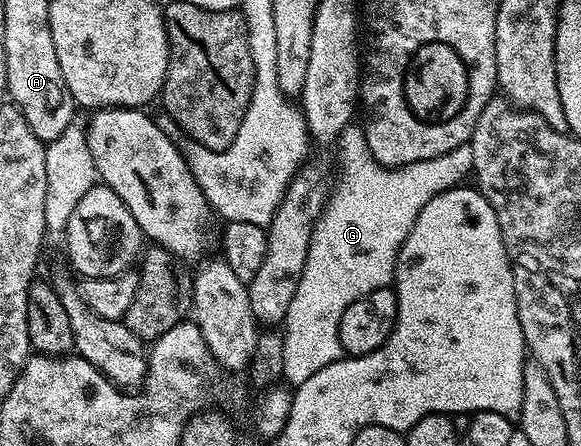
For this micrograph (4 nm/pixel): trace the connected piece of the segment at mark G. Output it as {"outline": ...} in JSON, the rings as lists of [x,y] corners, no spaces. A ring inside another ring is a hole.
{"outline":[[[352,123],[343,128],[337,138],[338,145],[343,174],[337,177],[337,184],[327,204],[323,206],[323,214],[315,223],[309,243],[309,255],[305,259],[305,271],[301,275],[301,283],[297,283],[297,295],[293,295],[293,303],[289,303],[287,320],[281,326],[285,343],[282,380],[288,381],[286,384],[291,387],[305,383],[305,379],[317,375],[321,367],[344,356],[339,342],[339,328],[341,315],[345,315],[345,307],[373,291],[388,288],[394,282],[399,252],[409,231],[413,231],[413,223],[417,223],[417,215],[421,215],[421,207],[425,207],[429,199],[441,195],[446,189],[456,188],[462,182],[459,180],[473,170],[470,144],[457,147],[445,155],[437,155],[433,159],[400,165],[397,169],[388,169],[386,165],[379,165],[371,158],[367,140],[358,124]]]}

